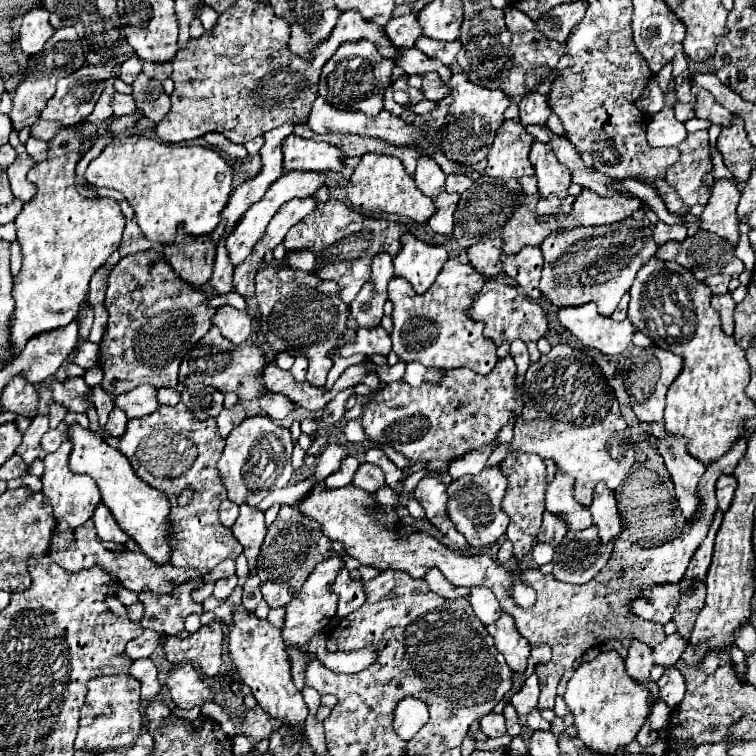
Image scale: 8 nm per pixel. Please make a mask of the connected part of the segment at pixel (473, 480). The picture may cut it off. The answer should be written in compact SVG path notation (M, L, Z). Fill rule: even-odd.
M496 465L496 467L486 467L478 475L466 475L462 489L454 493L448 491L448 509L446 509L448 519L472 547L478 549L488 547L506 533L506 527L510 523L510 517L502 511L502 499L506 489L508 489L508 477L504 477L500 465Z

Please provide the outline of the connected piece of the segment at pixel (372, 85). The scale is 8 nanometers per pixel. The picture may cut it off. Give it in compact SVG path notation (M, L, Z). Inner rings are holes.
M354 43L340 45L338 51L332 55L332 59L324 65L320 83L318 83L318 95L328 99L330 105L336 105L336 109L352 109L352 111L368 113L368 117L376 117L376 113L380 113L380 109L384 109L384 93L392 83L390 75L394 69L394 61L390 61L390 59L370 61L356 51L352 55L352 53L348 53L348 49L352 45Z

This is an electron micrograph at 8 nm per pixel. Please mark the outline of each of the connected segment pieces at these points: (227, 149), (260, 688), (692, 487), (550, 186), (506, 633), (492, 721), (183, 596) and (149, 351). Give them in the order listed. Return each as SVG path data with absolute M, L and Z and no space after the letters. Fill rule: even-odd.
M222 139L222 143L218 143L218 149L224 151L226 155L230 155L230 157L246 157L248 155L244 145L236 145L236 143L228 141L228 139Z
M244 605L234 607L234 623L230 625L228 633L228 655L236 665L236 671L252 689L252 695L256 697L258 705L270 715L280 717L284 723L296 725L304 723L308 715L308 707L302 699L302 691L296 689L290 675L290 659L284 649L284 639L280 635L278 627L272 627L270 621L258 619L252 611L246 611Z
M668 433L666 437L658 439L658 451L664 457L668 473L674 481L680 511L684 513L686 519L692 519L700 505L700 499L696 495L696 485L698 485L702 473L706 471L706 465L696 461L686 451L684 437L676 437L676 435Z
M538 141L532 143L530 163L536 169L538 191L542 197L548 197L550 193L554 193L558 199L568 197L568 185L572 183L570 171L566 165L562 165L556 159L556 155L548 143L538 143Z
M502 613L500 619L486 627L486 631L494 637L496 649L506 657L506 663L512 671L524 673L530 653L530 643L516 631L514 621L508 613Z
M488 713L484 717L480 717L480 729L486 737L500 737L506 733L506 725L504 725L504 715L502 713Z
M200 577L196 581L186 581L184 585L178 585L172 593L152 593L144 591L138 593L138 601L144 603L144 623L148 627L153 626L154 630L164 635L174 637L188 637L190 633L184 627L184 621L190 613L202 615L202 605L192 599L192 591L196 591L200 585Z
M154 249L122 257L120 263L108 275L108 289L104 305L108 309L108 325L100 341L100 367L104 371L102 389L106 393L128 393L138 385L150 383L154 387L176 387L178 365L186 351L196 345L210 329L210 317L216 309L206 305L206 297L192 289L186 281L172 273L172 267L160 259Z

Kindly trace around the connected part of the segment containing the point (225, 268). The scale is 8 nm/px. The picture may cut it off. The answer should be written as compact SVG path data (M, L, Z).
M226 235L218 243L216 259L214 259L214 271L212 271L212 277L208 281L212 291L218 295L226 295L232 291L232 273L234 273L234 265L228 261L228 253L224 249L224 239L226 239Z

